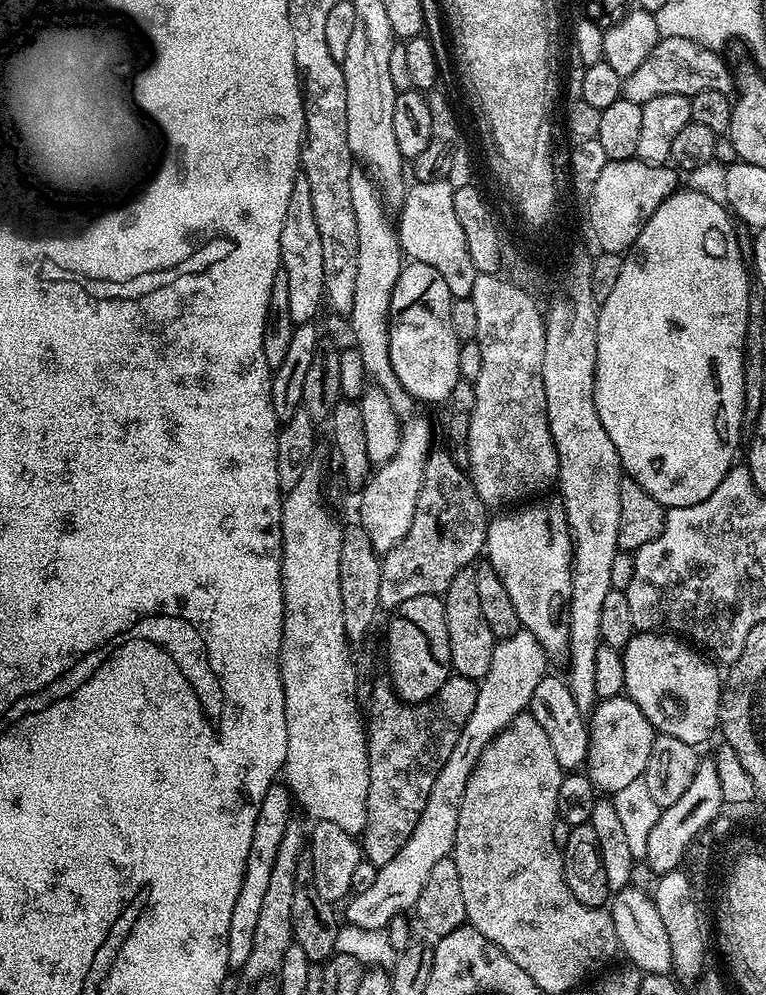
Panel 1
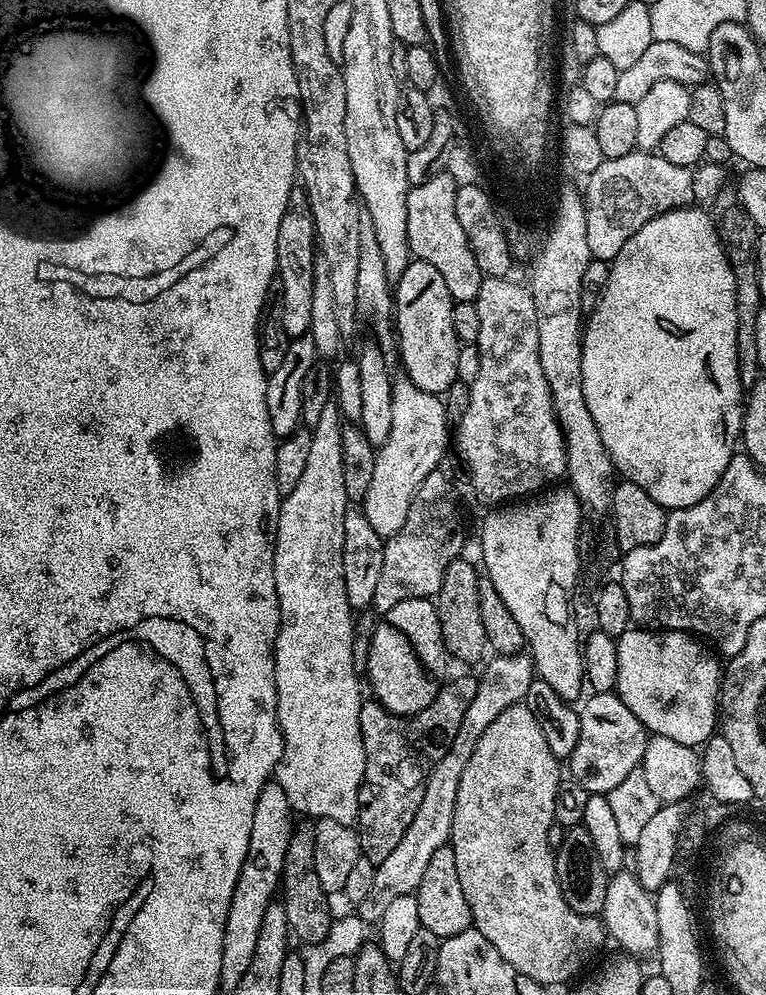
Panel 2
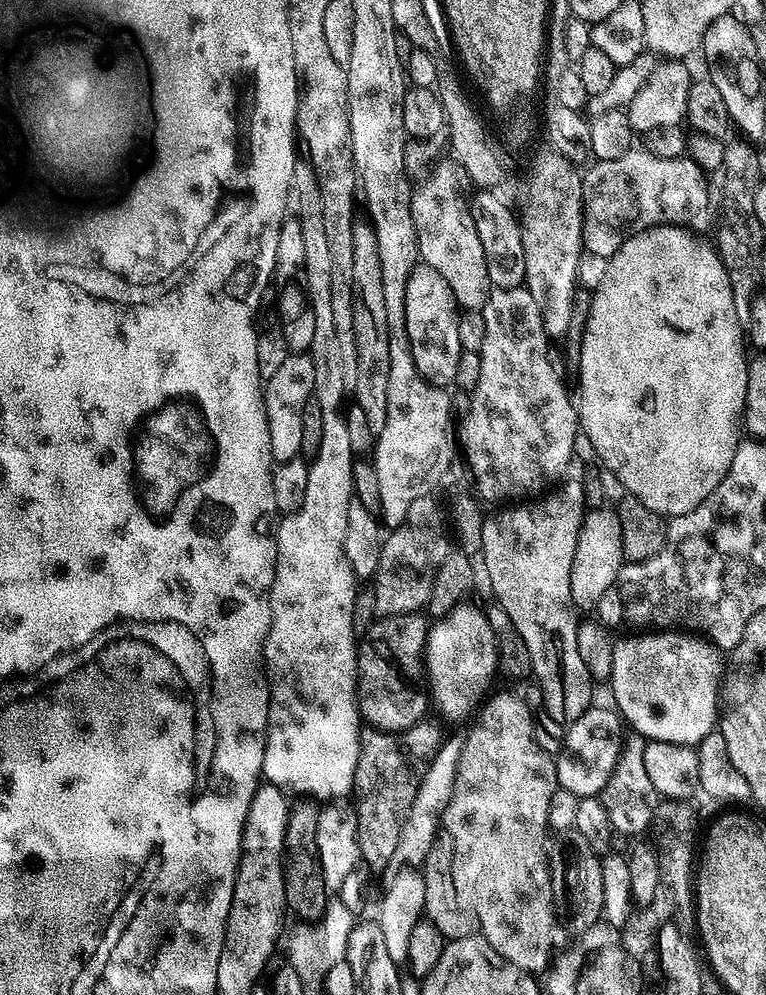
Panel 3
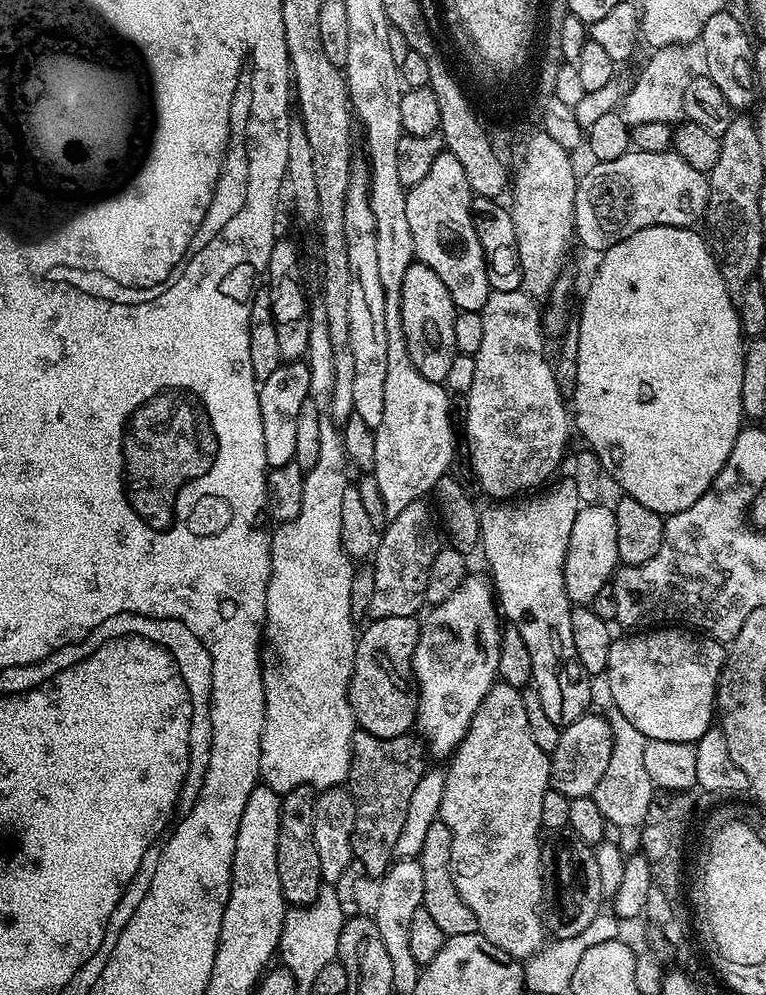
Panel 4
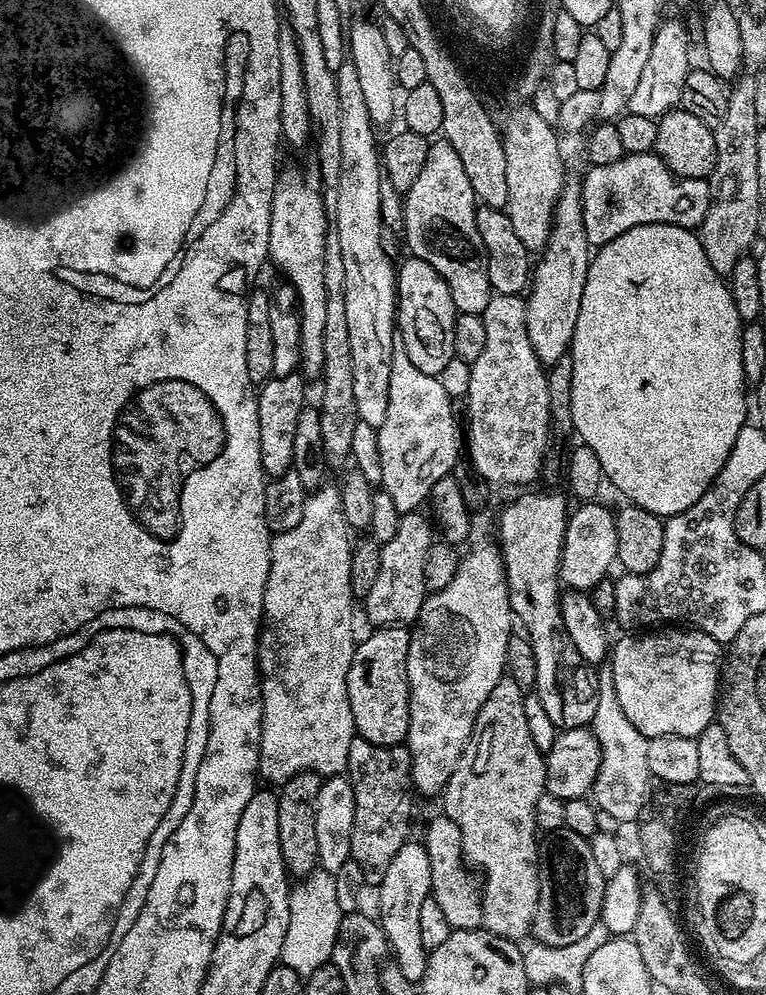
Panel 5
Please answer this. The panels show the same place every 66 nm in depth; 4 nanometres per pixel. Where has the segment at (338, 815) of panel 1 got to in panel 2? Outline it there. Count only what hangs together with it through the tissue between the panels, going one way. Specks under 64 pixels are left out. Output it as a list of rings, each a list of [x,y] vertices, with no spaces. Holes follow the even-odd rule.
[[[328,403],[323,407],[322,418],[318,424],[310,429],[310,451],[306,462],[306,471],[302,473],[302,479],[290,494],[283,497],[280,502],[280,513],[276,523],[276,553],[274,554],[274,582],[276,583],[276,601],[280,607],[280,629],[276,635],[276,653],[274,654],[274,686],[276,687],[276,721],[280,727],[280,733],[284,739],[282,758],[276,763],[274,773],[275,783],[286,790],[286,802],[290,802],[293,813],[304,818],[316,820],[333,820],[343,824],[355,825],[360,814],[360,787],[364,781],[364,743],[362,742],[362,730],[360,729],[360,684],[362,688],[362,676],[354,672],[353,643],[351,642],[354,609],[346,598],[346,582],[342,582],[342,522],[350,511],[350,501],[346,494],[346,486],[342,479],[342,417],[335,403]]]

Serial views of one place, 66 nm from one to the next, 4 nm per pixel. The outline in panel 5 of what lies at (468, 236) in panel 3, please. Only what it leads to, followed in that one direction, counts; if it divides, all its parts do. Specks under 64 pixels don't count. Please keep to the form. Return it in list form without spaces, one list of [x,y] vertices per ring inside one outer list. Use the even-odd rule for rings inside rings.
[[[436,138],[429,143],[426,163],[418,173],[414,186],[403,197],[404,202],[404,227],[402,235],[408,239],[408,252],[411,255],[422,258],[438,270],[443,287],[446,289],[446,296],[452,299],[457,313],[481,315],[486,306],[493,298],[492,287],[490,286],[490,274],[488,273],[488,259],[486,250],[482,246],[482,237],[478,234],[478,222],[476,221],[476,210],[478,201],[474,194],[474,186],[470,186],[470,178],[466,178],[466,170],[462,167],[462,161],[454,146],[443,138]]]

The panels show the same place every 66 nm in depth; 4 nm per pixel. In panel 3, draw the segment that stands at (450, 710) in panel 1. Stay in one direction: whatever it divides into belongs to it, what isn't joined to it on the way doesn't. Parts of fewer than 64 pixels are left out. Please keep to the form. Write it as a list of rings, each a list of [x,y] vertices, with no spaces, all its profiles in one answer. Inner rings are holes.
[[[425,718],[420,723],[410,726],[401,732],[384,732],[371,726],[361,727],[360,753],[358,754],[358,770],[354,774],[354,811],[358,818],[358,850],[363,863],[373,873],[384,872],[390,858],[394,858],[394,850],[398,846],[398,834],[402,834],[402,822],[406,814],[410,814],[410,806],[414,802],[414,794],[418,794],[418,786],[422,786],[422,778],[436,756],[440,745],[444,743],[445,733],[440,733],[436,724]]]

